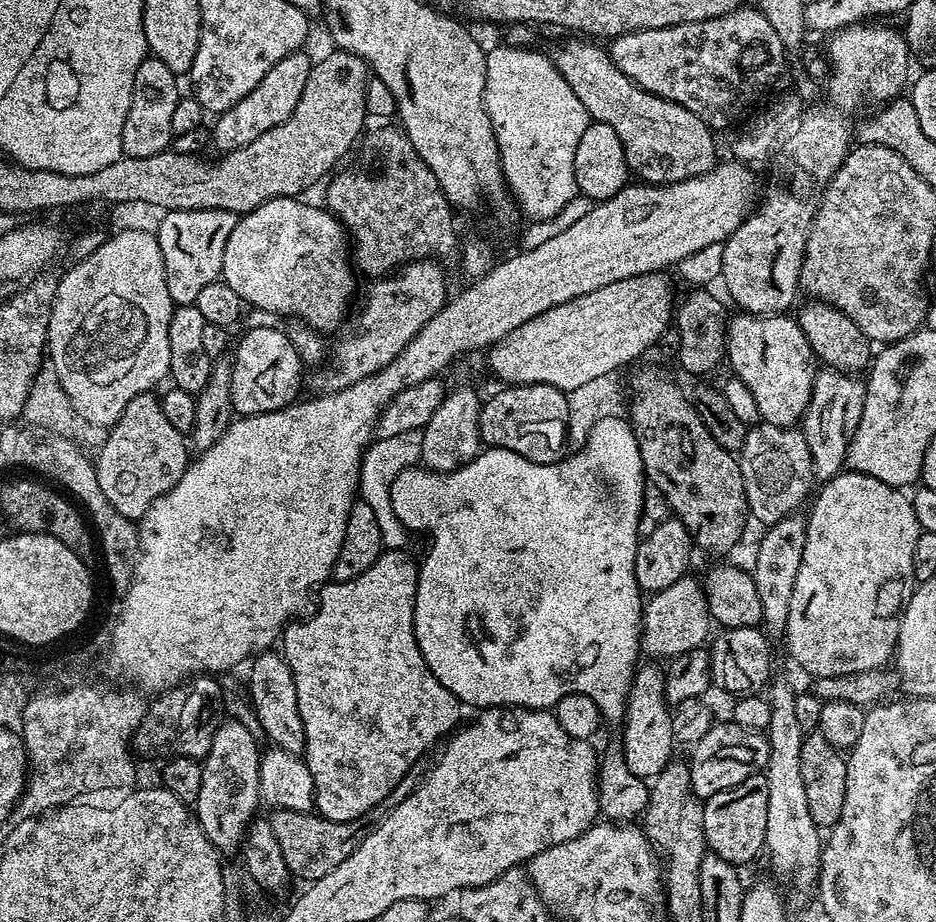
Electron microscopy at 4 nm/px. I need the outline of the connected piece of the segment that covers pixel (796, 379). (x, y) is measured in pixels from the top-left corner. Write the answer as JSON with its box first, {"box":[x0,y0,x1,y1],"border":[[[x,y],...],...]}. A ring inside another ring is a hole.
{"box":[726,315,818,428],"border":[[[733,315],[728,322],[726,364],[732,367],[733,374],[744,383],[745,390],[752,395],[752,400],[756,403],[757,410],[760,411],[759,419],[761,421],[786,428],[799,425],[803,421],[804,412],[807,410],[812,397],[812,387],[816,381],[818,364],[812,355],[806,334],[802,334],[800,325],[791,315]]]}

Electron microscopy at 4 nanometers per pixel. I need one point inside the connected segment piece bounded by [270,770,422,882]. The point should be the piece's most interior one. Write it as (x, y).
(311, 848)

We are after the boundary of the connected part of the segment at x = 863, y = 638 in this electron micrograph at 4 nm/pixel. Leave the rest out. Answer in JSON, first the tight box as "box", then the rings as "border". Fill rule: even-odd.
{"box":[786,470,920,678],"border":[[[851,470],[841,471],[839,476],[834,476],[830,480],[823,481],[820,493],[815,493],[814,499],[811,501],[810,507],[812,506],[812,520],[810,516],[810,526],[806,530],[806,546],[802,550],[802,566],[798,566],[798,578],[794,578],[794,594],[790,597],[790,618],[788,619],[788,630],[786,633],[786,645],[788,644],[788,652],[796,659],[796,664],[800,668],[805,668],[809,672],[809,677],[815,678],[819,676],[840,676],[850,675],[855,672],[871,672],[875,673],[884,663],[893,659],[896,643],[898,642],[898,634],[900,633],[900,625],[902,623],[902,613],[904,611],[904,605],[914,588],[914,581],[912,578],[912,571],[914,570],[914,542],[918,542],[920,537],[920,527],[918,526],[918,518],[914,518],[912,513],[912,501],[901,489],[891,488],[886,486],[886,482],[878,482],[878,478],[870,478],[866,474],[861,472],[854,472]]]}

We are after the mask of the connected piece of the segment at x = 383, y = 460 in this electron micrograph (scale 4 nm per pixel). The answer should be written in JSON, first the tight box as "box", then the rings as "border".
{"box":[359,430,422,550],"border":[[[406,430],[406,434],[394,434],[394,438],[376,438],[364,451],[360,463],[359,499],[378,517],[378,530],[382,530],[382,542],[385,549],[400,550],[405,547],[409,533],[398,522],[398,514],[394,514],[394,506],[390,506],[390,486],[402,470],[413,467],[422,454],[422,431]]]}

